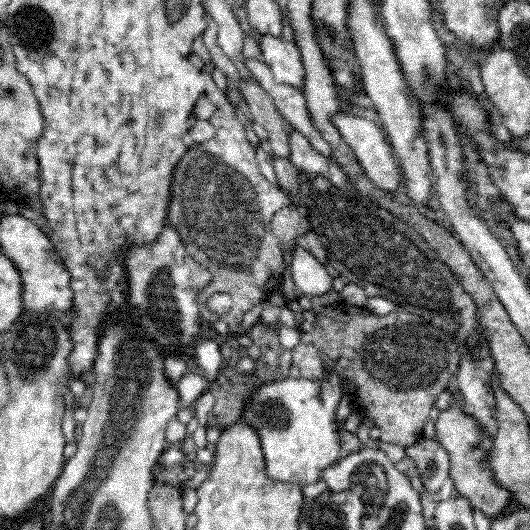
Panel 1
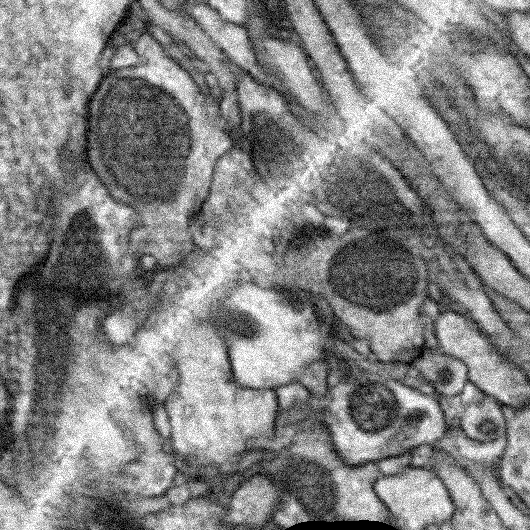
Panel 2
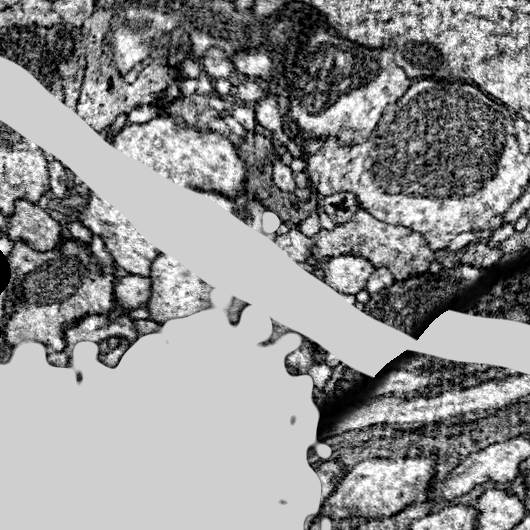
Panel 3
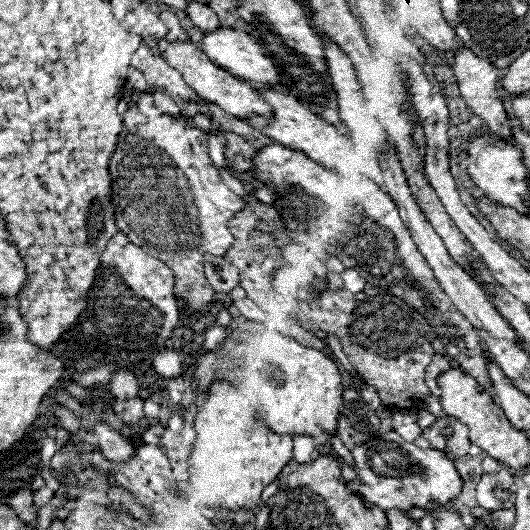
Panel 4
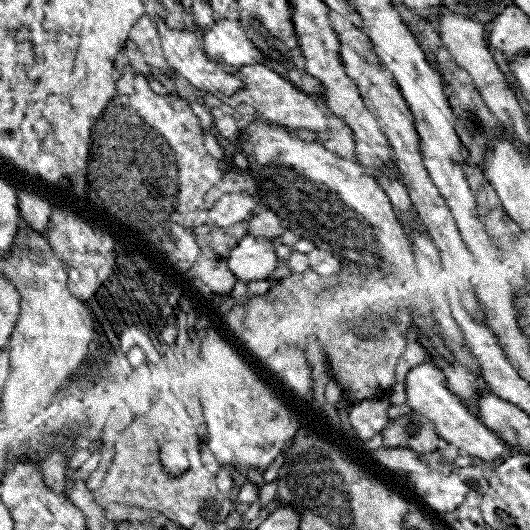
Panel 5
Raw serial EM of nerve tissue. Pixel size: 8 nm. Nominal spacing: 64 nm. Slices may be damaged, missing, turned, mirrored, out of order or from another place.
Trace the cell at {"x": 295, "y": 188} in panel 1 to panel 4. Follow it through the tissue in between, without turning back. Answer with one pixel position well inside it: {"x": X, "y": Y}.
{"x": 238, "y": 153}

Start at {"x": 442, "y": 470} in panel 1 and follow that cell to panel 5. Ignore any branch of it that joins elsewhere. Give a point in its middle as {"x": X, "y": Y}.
{"x": 412, "y": 431}

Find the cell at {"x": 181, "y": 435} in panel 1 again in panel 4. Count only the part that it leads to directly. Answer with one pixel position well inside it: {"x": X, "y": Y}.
{"x": 131, "y": 411}

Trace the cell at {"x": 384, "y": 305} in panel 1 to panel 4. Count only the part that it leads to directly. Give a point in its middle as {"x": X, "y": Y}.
{"x": 352, "y": 281}

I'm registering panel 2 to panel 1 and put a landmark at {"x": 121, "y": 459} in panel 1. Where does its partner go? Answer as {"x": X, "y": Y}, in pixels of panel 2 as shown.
{"x": 66, "y": 392}

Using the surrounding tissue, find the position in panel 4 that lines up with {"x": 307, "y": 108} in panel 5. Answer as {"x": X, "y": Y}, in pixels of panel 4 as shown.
{"x": 336, "y": 148}

